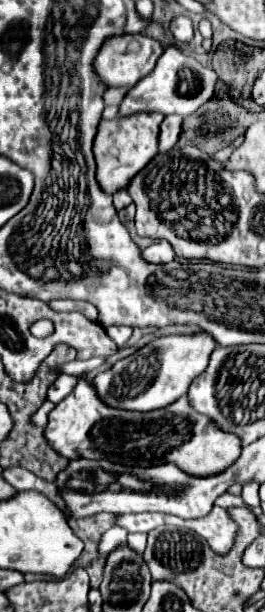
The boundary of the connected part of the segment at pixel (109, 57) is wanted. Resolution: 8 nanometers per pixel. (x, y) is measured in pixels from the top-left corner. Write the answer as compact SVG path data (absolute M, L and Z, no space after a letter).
M125 35L125 37L113 37L109 39L97 59L95 59L95 71L99 73L101 81L105 81L107 87L133 87L139 79L143 79L149 71L155 69L157 59L163 55L163 45L147 35Z

